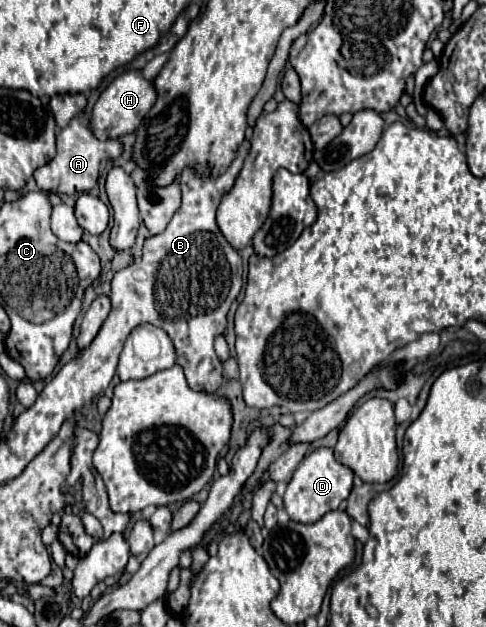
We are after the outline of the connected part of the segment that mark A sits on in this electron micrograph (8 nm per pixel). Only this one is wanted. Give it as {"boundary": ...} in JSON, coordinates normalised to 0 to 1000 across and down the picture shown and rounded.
{"boundary":[[[154,183],[146,196],[117,215],[117,247],[88,266],[72,270],[72,289],[84,305],[109,305],[109,308],[175,308],[200,295],[204,282],[204,260],[220,250],[220,231],[191,219],[183,206],[183,190],[175,183]]]}

